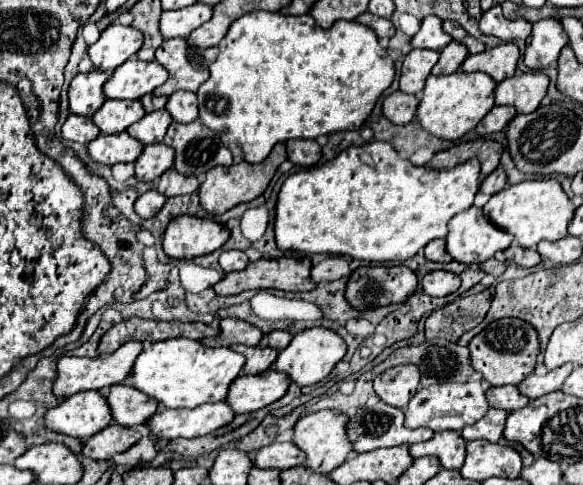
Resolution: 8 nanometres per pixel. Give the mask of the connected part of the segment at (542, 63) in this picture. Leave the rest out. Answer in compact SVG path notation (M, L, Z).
M557 19L533 23L533 33L527 41L523 63L529 69L545 69L557 63L559 51L567 45L567 35Z

